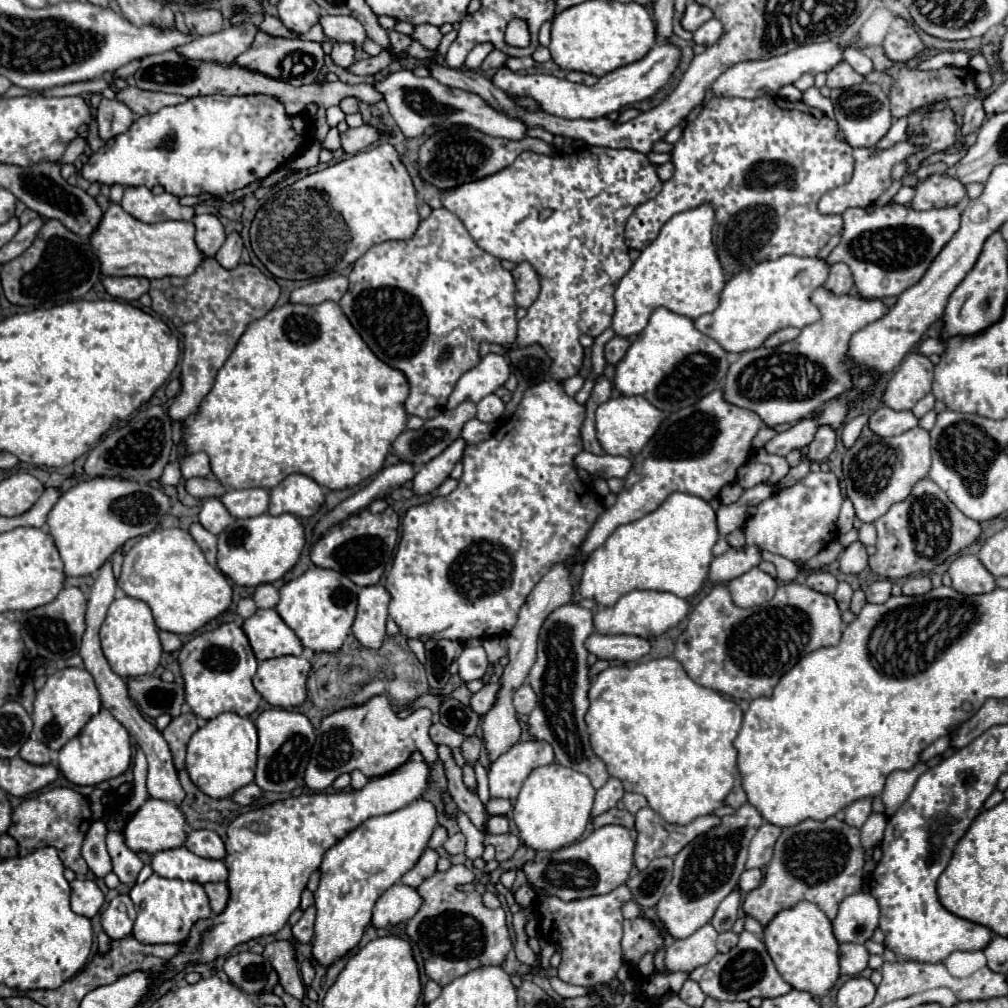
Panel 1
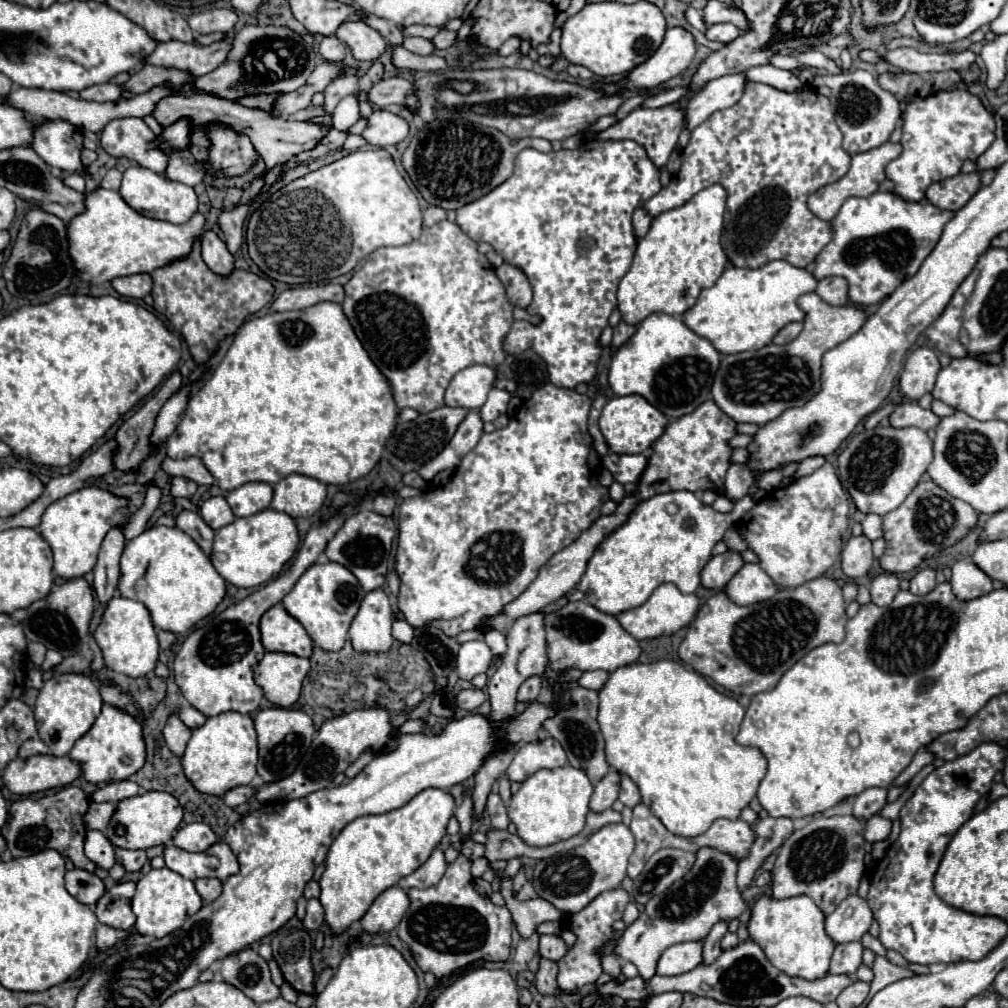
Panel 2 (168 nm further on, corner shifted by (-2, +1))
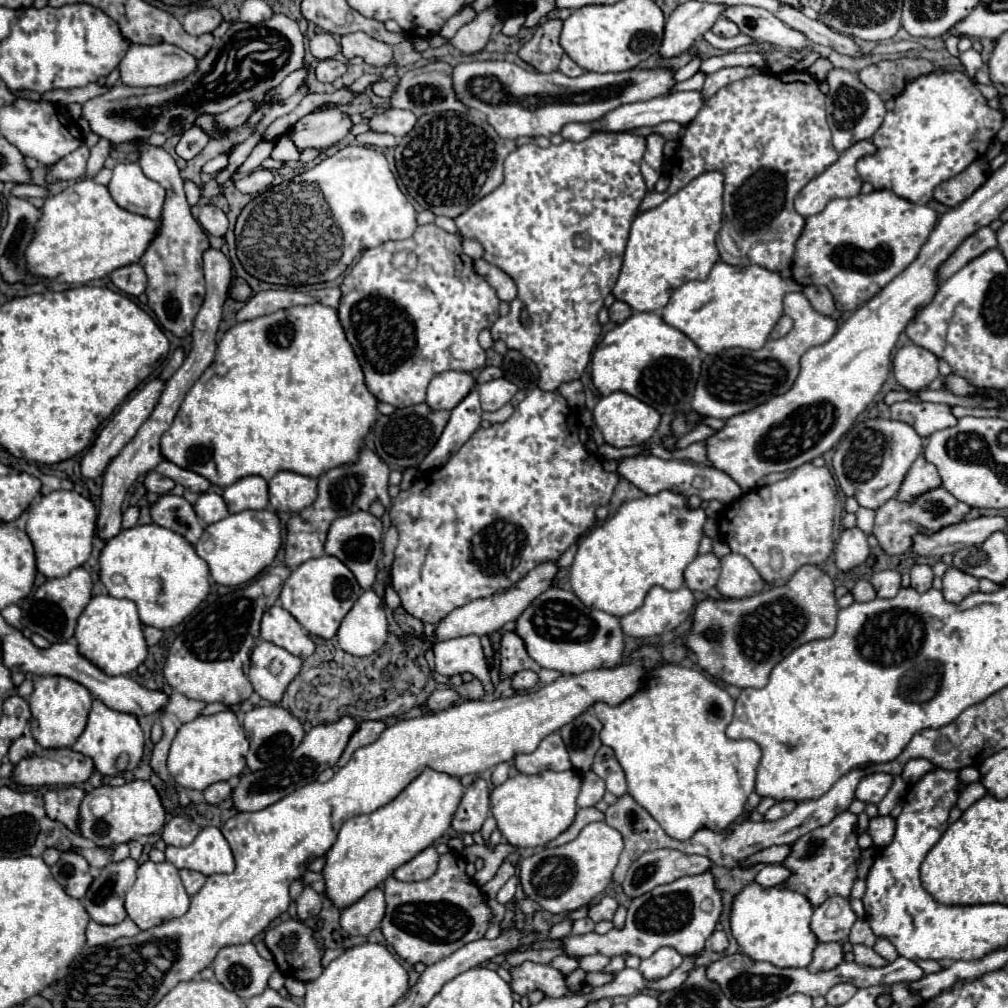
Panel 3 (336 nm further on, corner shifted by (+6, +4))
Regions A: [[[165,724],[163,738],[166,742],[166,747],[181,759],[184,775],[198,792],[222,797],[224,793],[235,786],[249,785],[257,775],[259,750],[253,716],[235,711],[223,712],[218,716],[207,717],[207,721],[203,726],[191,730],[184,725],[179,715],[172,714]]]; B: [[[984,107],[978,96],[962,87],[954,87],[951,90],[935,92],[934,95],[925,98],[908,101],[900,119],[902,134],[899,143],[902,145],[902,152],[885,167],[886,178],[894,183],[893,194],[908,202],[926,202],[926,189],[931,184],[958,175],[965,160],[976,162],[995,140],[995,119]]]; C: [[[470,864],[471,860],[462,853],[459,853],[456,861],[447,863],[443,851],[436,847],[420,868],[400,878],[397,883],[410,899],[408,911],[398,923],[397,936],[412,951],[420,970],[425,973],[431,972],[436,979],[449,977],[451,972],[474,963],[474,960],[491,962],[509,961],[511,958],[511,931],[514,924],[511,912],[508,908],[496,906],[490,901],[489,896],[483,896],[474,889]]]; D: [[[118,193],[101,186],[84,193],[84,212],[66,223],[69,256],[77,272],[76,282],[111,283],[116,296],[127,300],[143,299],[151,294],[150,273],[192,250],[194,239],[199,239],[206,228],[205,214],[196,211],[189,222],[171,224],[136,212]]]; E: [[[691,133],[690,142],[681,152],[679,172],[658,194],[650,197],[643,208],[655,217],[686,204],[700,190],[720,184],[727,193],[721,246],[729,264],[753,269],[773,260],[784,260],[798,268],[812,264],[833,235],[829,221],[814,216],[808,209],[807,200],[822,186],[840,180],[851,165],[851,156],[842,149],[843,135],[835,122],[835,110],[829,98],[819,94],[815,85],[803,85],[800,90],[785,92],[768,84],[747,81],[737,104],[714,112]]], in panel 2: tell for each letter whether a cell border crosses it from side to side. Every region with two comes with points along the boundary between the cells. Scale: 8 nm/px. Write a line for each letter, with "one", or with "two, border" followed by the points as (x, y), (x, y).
A: two, border (191, 730), (185, 744), (180, 757)
B: one
C: two, border (447, 863), (443, 875), (435, 884), (424, 888), (410, 887), (406, 891)
D: two, border (149, 273), (131, 273), (116, 277), (111, 282)
E: one

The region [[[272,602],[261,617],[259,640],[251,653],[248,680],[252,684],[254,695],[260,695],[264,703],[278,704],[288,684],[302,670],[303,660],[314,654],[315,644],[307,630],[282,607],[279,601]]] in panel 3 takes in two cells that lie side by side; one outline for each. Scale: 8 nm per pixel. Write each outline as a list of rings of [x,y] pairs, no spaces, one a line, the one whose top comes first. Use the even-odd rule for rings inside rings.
[[[279,601],[272,602],[261,617],[259,638],[286,649],[303,659],[314,654],[315,644],[307,630],[282,607]]]
[[[259,639],[251,653],[247,672],[254,695],[266,699],[264,703],[278,704],[288,684],[302,670],[303,660],[274,643]]]

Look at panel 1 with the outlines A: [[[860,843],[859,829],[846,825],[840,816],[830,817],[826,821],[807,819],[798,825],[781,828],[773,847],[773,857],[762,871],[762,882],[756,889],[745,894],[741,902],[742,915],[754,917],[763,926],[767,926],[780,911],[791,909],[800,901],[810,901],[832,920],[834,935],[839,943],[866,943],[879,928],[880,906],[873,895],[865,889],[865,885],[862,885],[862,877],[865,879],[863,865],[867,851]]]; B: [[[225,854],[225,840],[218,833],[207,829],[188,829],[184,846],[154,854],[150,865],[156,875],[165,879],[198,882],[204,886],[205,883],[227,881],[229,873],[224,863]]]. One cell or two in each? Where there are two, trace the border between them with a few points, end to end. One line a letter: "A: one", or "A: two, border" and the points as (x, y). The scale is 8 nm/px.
A: two, border (864, 889), (850, 894), (839, 905), (832, 920)
B: two, border (184, 846), (199, 856), (223, 860)

